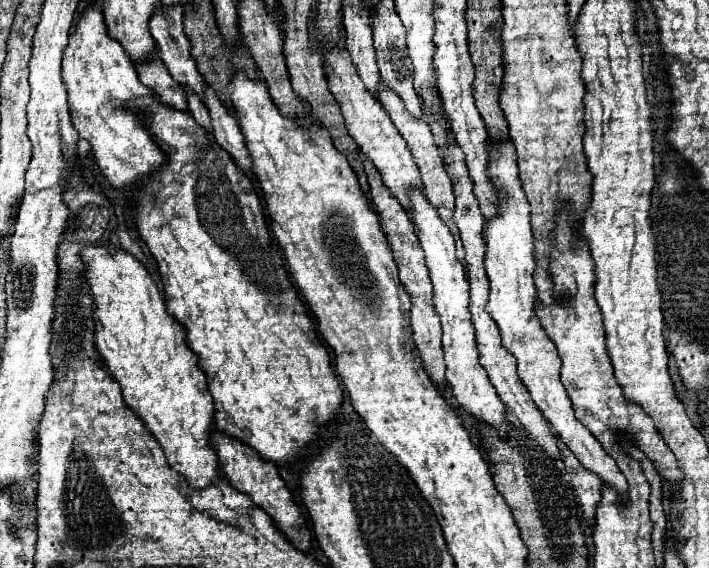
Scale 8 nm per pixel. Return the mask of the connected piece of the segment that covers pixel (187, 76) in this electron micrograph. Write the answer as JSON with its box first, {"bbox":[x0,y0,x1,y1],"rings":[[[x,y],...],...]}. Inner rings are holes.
{"bbox":[150,6,206,100],"rings":[[[172,6],[166,12],[158,8],[150,18],[150,34],[156,40],[160,58],[172,78],[178,84],[192,88],[204,100],[206,82],[196,68],[196,60],[190,54],[190,42],[182,32],[182,16],[184,12],[180,6]]]}

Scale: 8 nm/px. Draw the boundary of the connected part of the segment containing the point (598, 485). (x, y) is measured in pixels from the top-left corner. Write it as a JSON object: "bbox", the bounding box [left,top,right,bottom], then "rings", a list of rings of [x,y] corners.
{"bbox":[558,438,602,526],"rings":[[[558,438],[558,446],[562,450],[562,458],[566,464],[566,472],[572,476],[572,486],[576,490],[576,496],[580,500],[582,518],[588,522],[588,526],[594,526],[594,514],[596,506],[602,498],[602,482],[592,472],[584,470],[580,462],[574,458],[574,454],[564,446],[564,442]]]}

